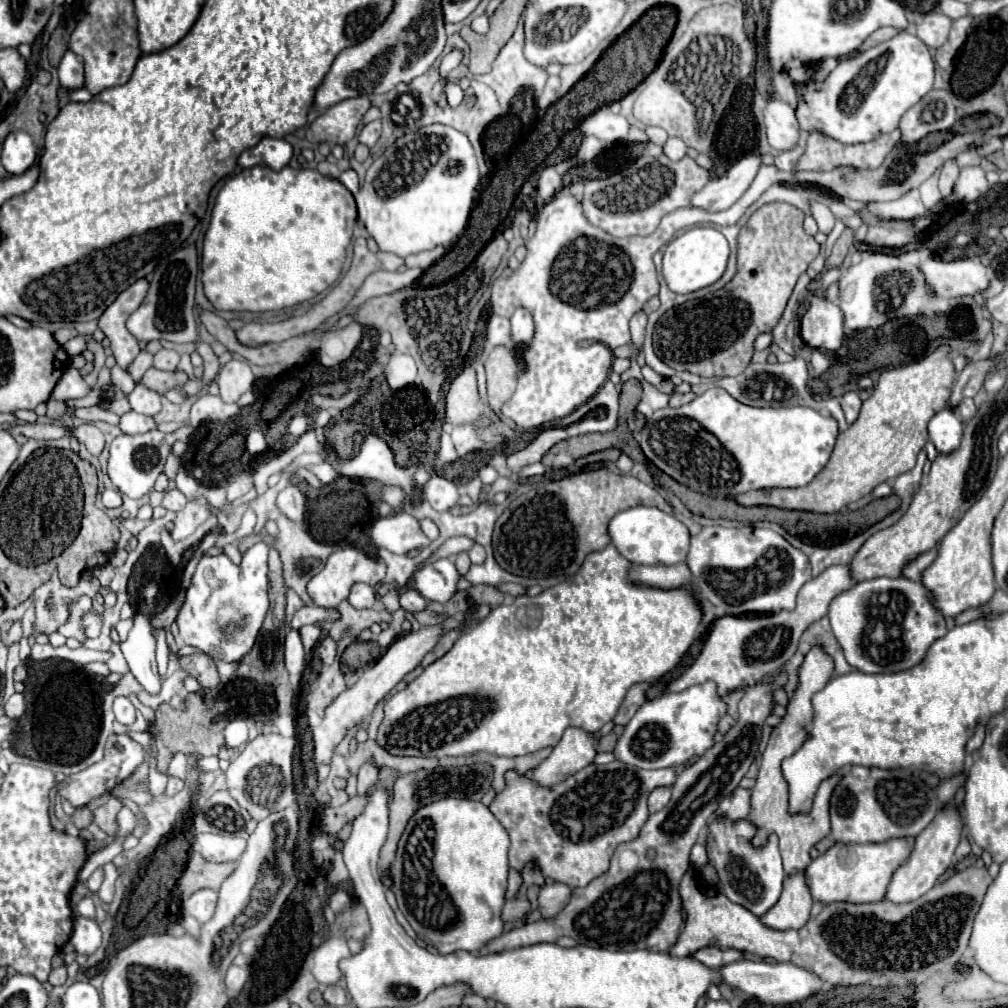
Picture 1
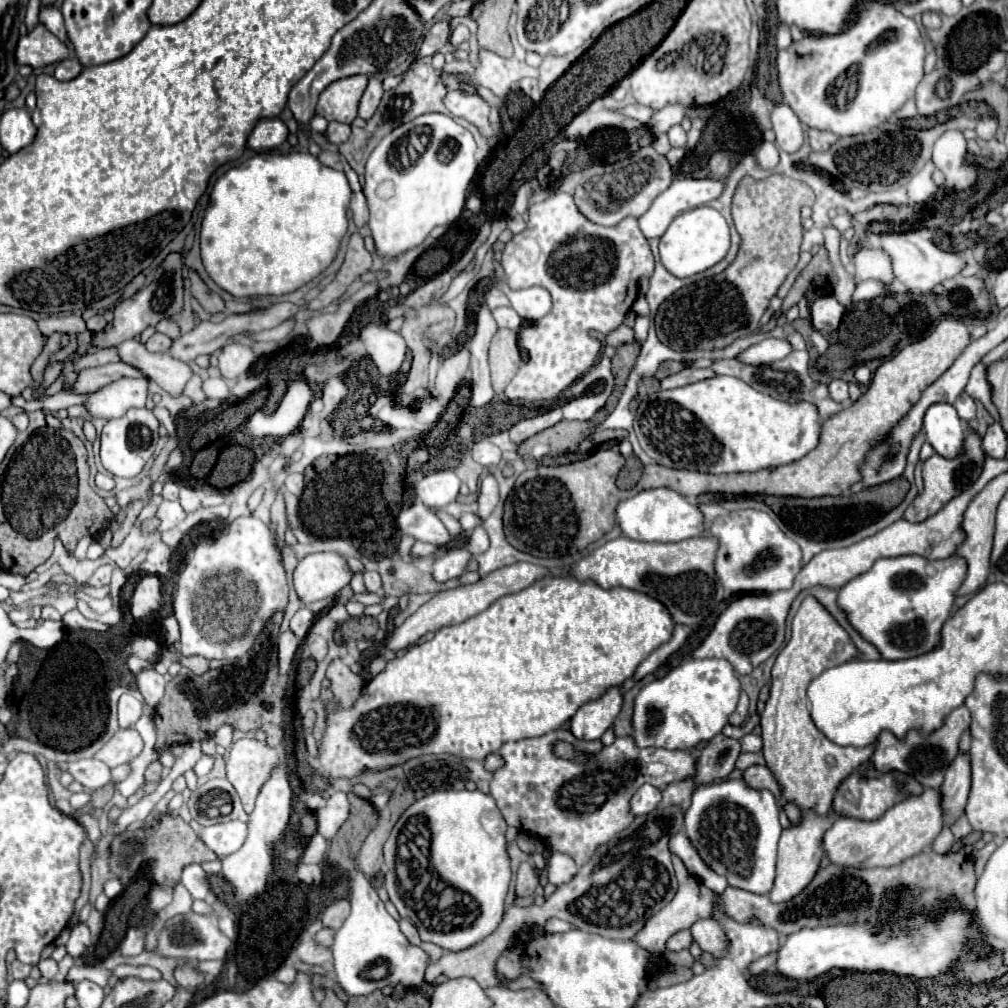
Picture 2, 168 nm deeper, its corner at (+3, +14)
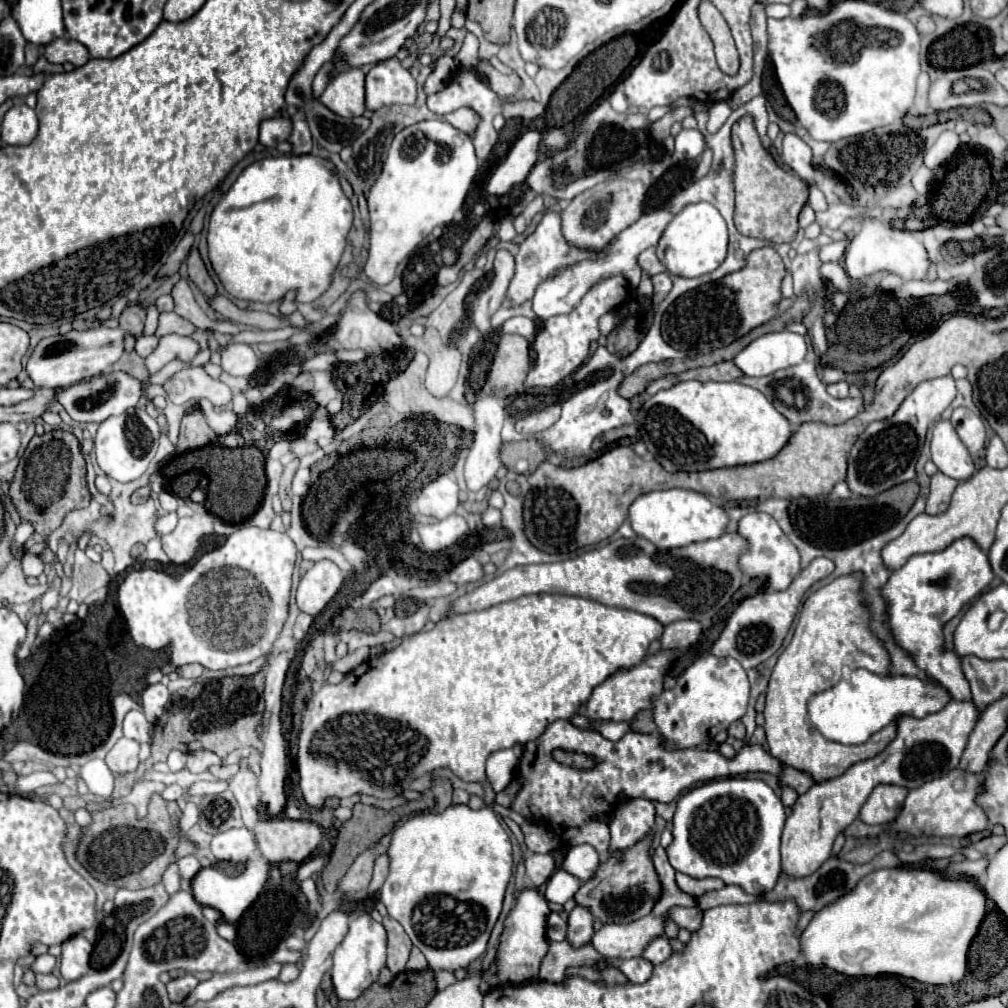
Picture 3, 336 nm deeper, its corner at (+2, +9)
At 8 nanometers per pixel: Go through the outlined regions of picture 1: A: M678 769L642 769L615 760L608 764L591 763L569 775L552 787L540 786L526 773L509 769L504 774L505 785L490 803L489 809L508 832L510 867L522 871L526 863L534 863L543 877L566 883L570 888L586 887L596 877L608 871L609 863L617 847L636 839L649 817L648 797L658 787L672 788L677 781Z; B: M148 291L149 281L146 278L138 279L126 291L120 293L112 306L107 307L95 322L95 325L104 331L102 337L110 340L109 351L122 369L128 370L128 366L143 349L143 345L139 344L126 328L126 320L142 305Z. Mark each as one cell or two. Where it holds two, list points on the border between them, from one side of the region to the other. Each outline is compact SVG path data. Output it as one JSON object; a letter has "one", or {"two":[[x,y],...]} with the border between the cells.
{"A":"one","B":"one"}

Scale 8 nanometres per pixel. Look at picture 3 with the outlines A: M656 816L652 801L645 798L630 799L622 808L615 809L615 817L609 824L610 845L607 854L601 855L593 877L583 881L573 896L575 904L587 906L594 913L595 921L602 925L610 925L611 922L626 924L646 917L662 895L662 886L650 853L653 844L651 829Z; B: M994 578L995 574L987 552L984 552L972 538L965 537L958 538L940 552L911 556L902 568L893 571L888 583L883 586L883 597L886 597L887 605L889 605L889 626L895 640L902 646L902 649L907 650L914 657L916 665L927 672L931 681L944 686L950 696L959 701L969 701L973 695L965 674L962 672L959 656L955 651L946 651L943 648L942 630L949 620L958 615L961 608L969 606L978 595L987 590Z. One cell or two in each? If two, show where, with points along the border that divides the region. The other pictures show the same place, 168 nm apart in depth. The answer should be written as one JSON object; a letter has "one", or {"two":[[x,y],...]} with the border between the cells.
{"A":{"two":[[651,832],[646,833],[626,849],[616,850],[611,854],[607,854]]},"B":"one"}

